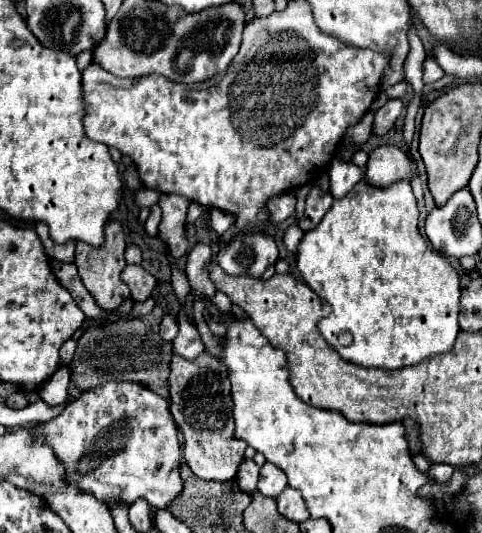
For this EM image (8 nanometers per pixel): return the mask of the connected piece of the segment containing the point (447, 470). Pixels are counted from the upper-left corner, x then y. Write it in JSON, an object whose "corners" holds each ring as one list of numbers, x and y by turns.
{"corners":[[433,464,433,466,431,466,431,470,429,470,429,474,431,474,437,482,447,484,447,482,451,480,453,468,451,468,451,466,447,466,447,464]]}

